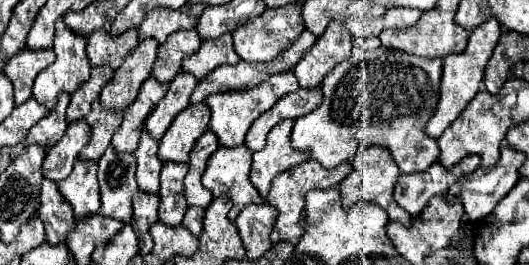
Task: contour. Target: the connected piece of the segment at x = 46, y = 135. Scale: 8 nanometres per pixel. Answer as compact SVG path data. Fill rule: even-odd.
M63 93L57 99L55 111L51 111L49 115L45 115L43 121L35 123L25 139L25 145L43 145L43 147L51 147L55 145L67 129L67 121L65 121L65 109L69 105L69 95Z

